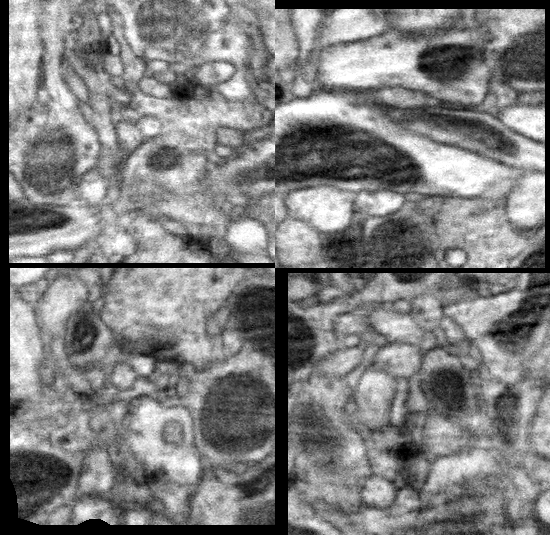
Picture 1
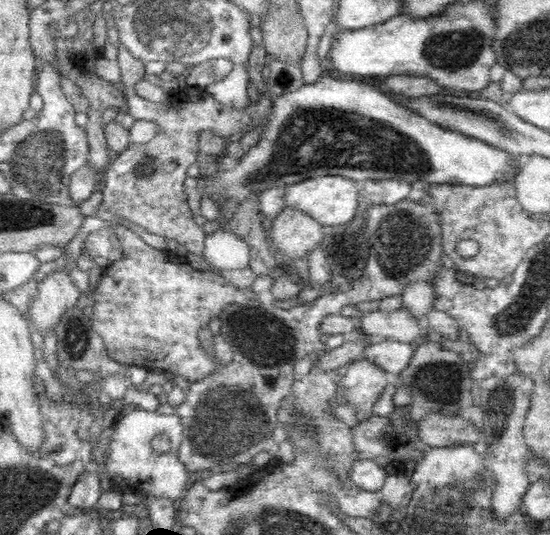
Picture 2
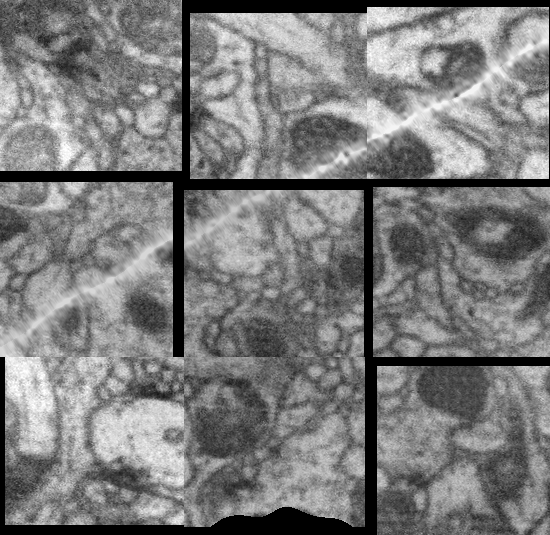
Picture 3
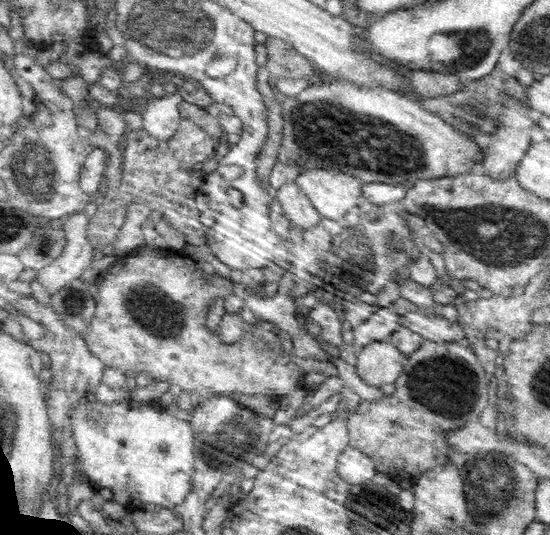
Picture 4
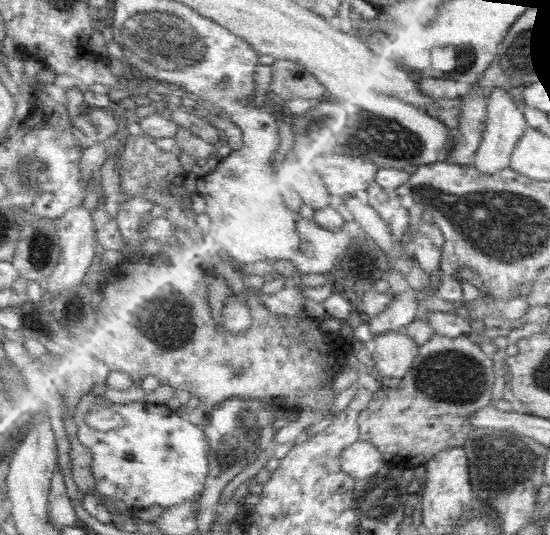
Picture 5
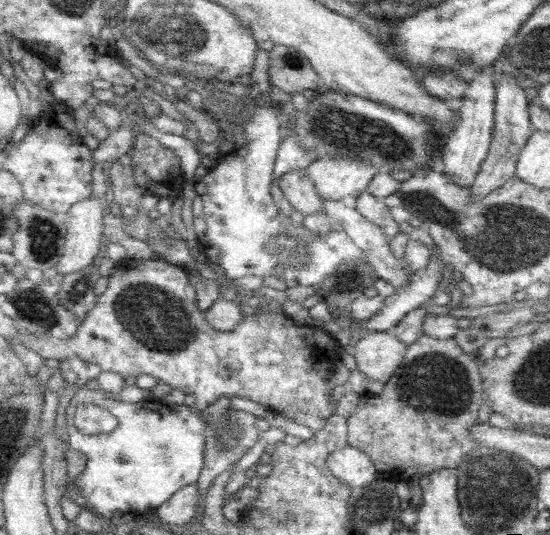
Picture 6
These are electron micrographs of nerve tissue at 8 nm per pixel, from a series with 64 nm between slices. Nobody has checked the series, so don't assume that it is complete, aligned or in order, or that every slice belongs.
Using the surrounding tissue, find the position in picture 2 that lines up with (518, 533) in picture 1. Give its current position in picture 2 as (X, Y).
(505, 527)

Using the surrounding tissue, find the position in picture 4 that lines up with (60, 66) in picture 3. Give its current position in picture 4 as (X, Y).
(63, 70)

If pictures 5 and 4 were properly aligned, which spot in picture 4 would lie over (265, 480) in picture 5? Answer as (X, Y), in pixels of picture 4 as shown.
(257, 475)

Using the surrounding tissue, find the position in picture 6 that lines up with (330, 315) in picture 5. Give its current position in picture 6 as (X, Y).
(313, 322)

